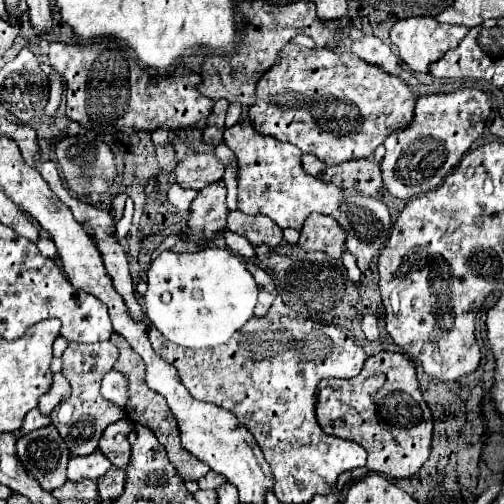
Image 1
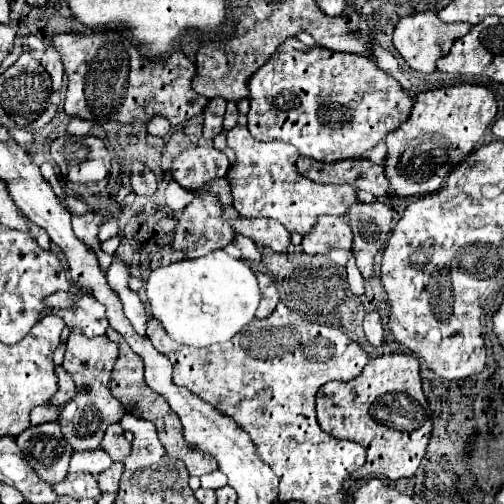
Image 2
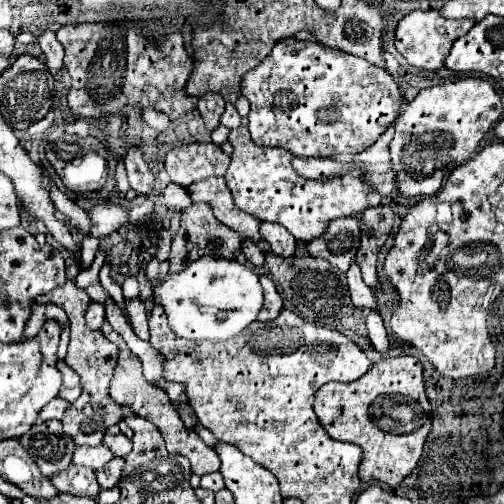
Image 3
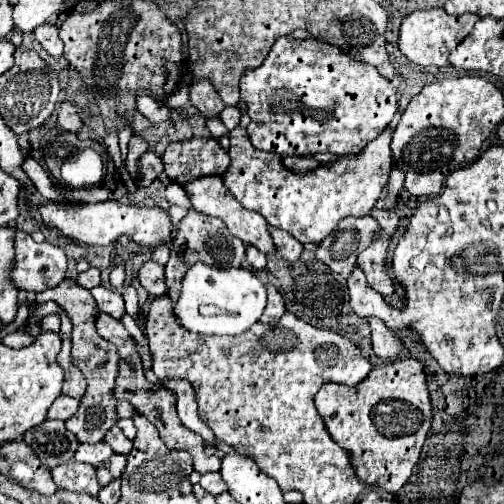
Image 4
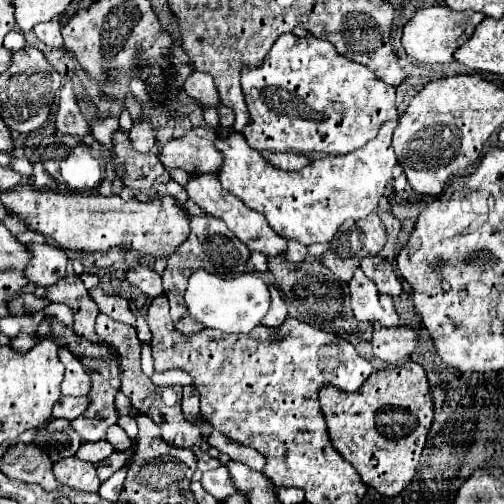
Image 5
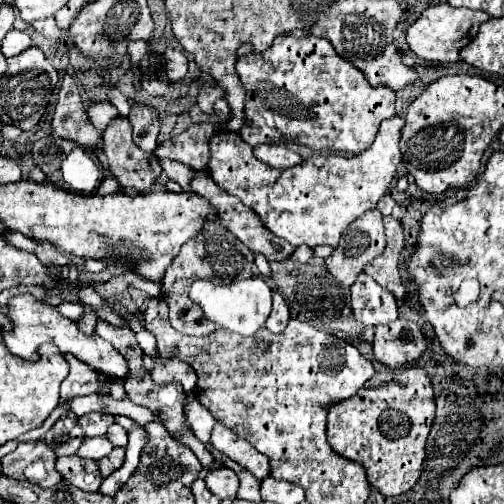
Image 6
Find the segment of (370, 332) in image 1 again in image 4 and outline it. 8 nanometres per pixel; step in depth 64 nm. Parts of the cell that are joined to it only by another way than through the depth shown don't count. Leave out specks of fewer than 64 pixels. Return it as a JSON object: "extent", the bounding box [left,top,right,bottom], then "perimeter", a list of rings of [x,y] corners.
{"extent":[368,318,404,360],"perimeter":[[[372,318],[368,320],[370,328],[372,328],[372,346],[374,346],[374,354],[382,360],[396,360],[402,356],[404,352],[404,344],[402,340],[396,336],[394,330],[384,328],[384,324],[380,324],[380,320]]]}

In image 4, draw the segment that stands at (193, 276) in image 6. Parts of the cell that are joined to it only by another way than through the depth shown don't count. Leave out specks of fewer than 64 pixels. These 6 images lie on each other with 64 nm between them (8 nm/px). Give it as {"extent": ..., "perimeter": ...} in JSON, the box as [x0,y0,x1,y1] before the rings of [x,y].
{"extent":[164,210,246,302],"perimeter":[[[190,210],[186,214],[186,218],[180,222],[178,226],[178,232],[176,232],[176,240],[172,242],[172,248],[170,248],[170,260],[166,264],[166,270],[164,270],[164,280],[166,280],[166,288],[168,288],[168,298],[172,302],[178,300],[180,296],[180,286],[182,286],[182,278],[184,278],[184,272],[196,264],[196,262],[204,262],[204,264],[210,264],[210,266],[216,266],[216,268],[240,268],[242,266],[242,260],[246,256],[246,246],[244,242],[240,242],[236,236],[232,236],[226,228],[224,222],[220,222],[218,218],[212,218],[212,216],[206,216],[202,212],[196,212],[196,210]]]}

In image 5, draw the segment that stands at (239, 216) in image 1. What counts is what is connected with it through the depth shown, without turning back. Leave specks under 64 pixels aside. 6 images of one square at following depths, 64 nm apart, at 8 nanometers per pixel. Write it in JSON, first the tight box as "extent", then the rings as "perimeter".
{"extent":[286,242,308,262],"perimeter":[[[288,242],[288,250],[286,250],[286,260],[290,262],[302,262],[308,256],[308,248],[296,242]]]}

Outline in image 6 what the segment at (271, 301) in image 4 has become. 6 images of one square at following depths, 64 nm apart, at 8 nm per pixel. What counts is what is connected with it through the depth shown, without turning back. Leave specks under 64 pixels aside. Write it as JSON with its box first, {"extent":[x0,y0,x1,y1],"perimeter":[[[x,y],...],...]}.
{"extent":[266,292,290,334],"perimeter":[[[274,292],[274,308],[272,308],[272,314],[268,318],[266,328],[274,334],[280,334],[288,326],[288,320],[290,320],[290,310],[288,310],[284,298],[278,292]]]}

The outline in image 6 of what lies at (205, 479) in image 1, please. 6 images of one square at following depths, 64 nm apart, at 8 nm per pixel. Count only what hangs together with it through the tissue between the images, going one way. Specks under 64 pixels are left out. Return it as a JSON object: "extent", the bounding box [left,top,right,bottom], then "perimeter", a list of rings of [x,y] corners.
{"extent":[206,468,238,500],"perimeter":[[[220,468],[210,472],[206,476],[206,484],[208,490],[212,490],[212,494],[216,494],[220,500],[234,498],[238,492],[238,476],[230,468]]]}

